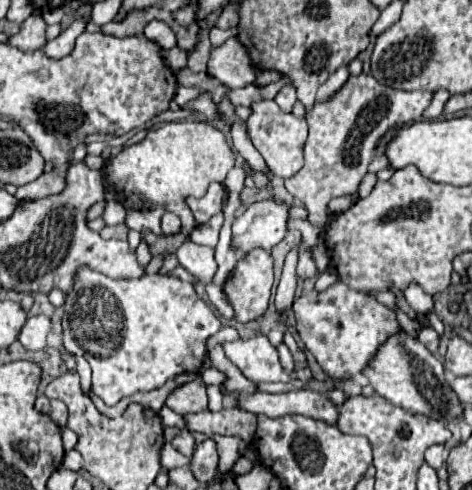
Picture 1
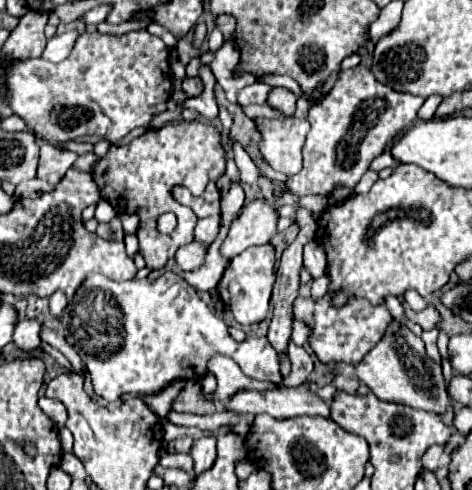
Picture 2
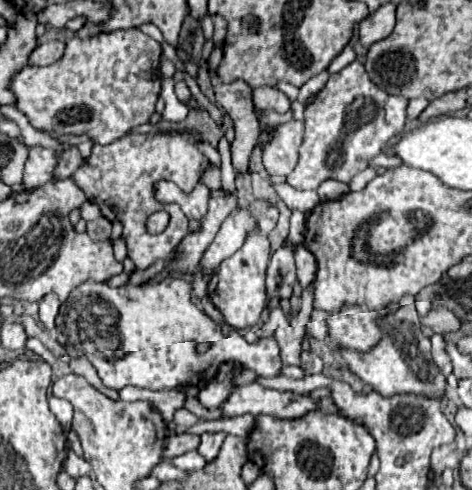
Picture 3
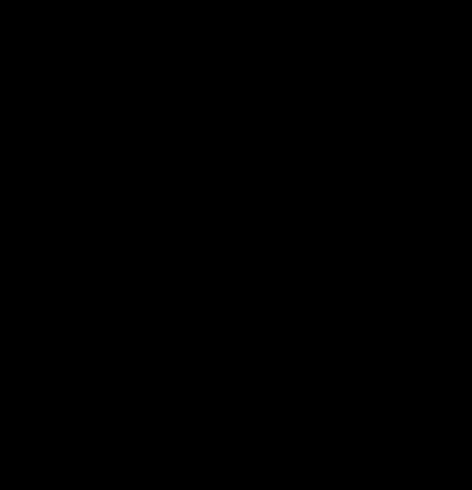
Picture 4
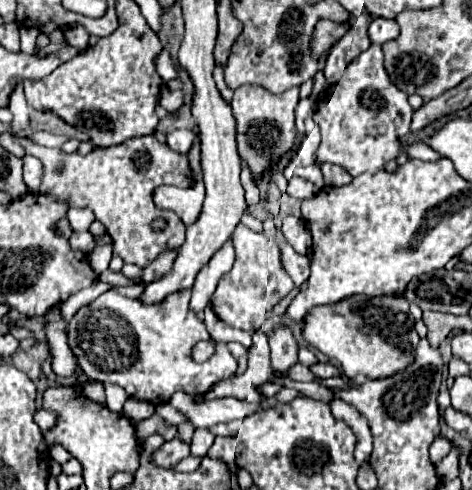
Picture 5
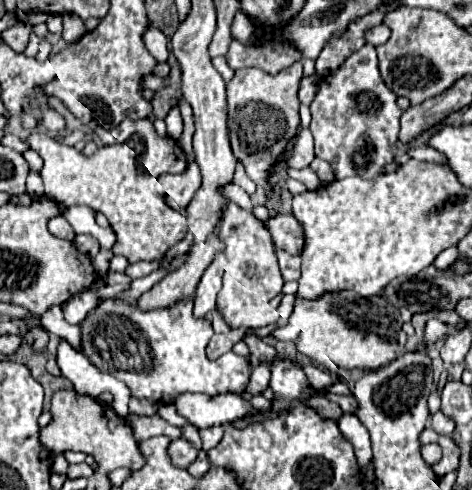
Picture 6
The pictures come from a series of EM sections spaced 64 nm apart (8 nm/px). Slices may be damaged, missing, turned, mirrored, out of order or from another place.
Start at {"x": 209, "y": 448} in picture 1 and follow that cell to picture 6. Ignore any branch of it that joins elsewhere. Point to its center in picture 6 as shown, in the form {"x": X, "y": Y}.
{"x": 211, "y": 437}

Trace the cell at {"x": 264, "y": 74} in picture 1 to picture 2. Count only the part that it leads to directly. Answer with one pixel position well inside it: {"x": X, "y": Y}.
{"x": 276, "y": 81}

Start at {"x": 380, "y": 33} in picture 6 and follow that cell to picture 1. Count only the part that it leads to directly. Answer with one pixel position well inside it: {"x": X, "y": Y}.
{"x": 391, "y": 15}

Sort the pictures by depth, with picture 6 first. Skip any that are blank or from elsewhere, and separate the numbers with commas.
6, 5, 3, 2, 1

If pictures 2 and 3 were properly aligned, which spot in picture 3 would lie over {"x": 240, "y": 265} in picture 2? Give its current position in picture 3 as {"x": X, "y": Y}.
{"x": 232, "y": 266}

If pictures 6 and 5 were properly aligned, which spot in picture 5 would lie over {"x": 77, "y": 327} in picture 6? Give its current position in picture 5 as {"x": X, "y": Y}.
{"x": 69, "y": 328}

